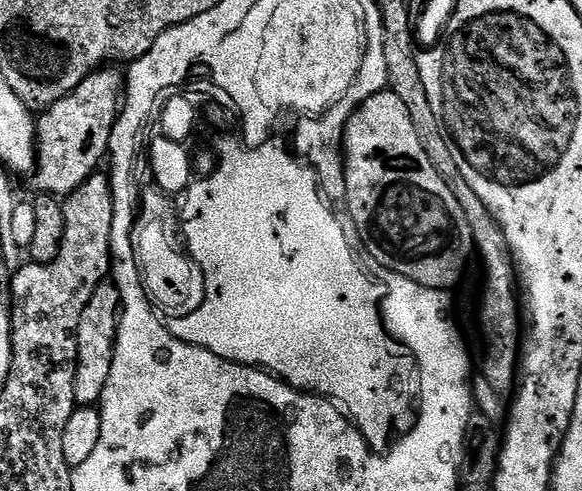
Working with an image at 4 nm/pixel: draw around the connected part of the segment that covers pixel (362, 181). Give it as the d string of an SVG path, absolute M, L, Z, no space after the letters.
M390 89L377 91L370 99L362 99L361 107L350 117L349 123L343 130L343 154L345 157L345 177L346 177L346 201L350 206L351 217L354 218L355 228L358 230L358 240L360 245L365 246L365 251L381 267L386 267L386 272L402 275L419 285L427 285L431 289L440 291L449 291L465 275L465 266L469 263L469 258L475 255L475 246L473 244L474 224L469 224L469 219L465 216L466 208L461 204L452 193L448 185L439 177L431 165L430 158L423 153L421 142L418 140L418 134L415 133L414 122L411 121L411 115L407 111L407 106L399 99L396 93Z

